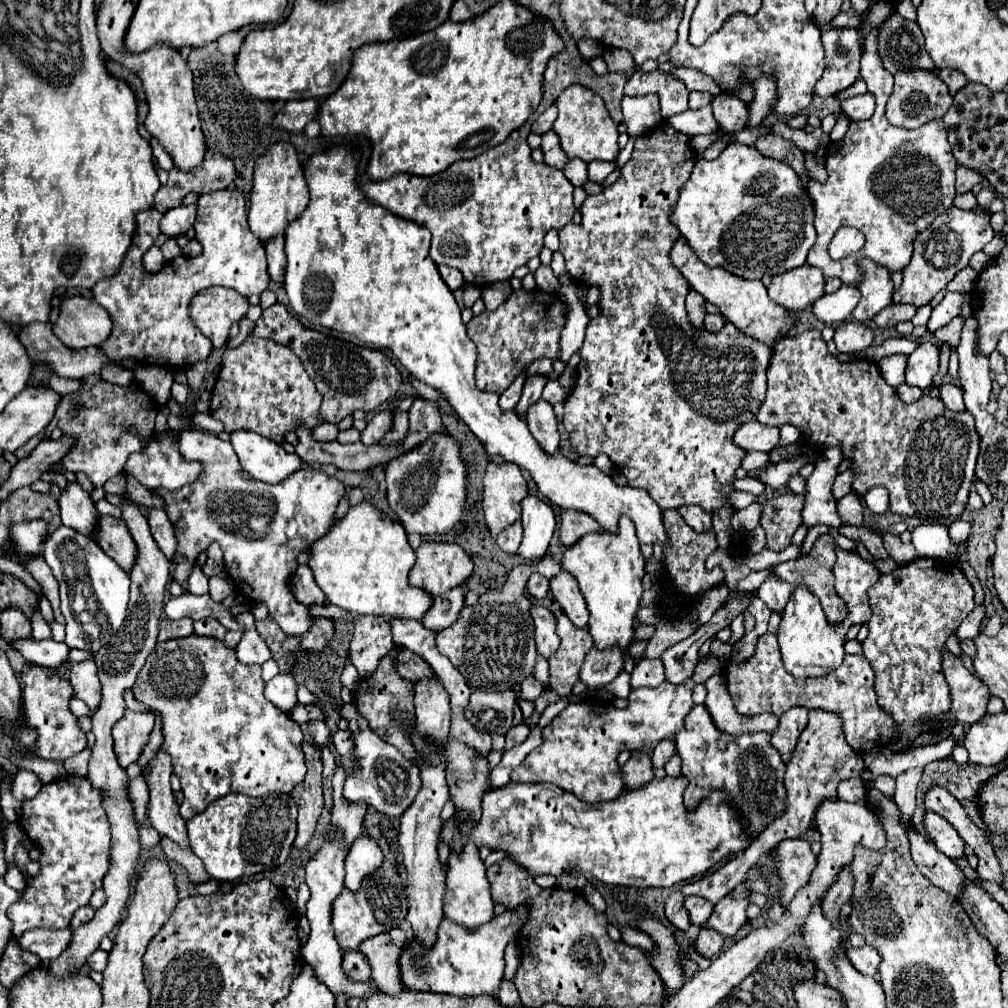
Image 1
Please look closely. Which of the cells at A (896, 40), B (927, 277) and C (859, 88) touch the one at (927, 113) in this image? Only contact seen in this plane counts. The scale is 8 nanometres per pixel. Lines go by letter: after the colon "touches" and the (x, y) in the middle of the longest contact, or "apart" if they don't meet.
A: touches (915, 70)
B: apart
C: apart

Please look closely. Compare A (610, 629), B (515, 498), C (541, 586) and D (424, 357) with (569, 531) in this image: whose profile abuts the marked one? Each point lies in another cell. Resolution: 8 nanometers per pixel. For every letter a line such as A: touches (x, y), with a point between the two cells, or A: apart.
A: touches (585, 534)
B: apart
C: apart
D: touches (587, 515)

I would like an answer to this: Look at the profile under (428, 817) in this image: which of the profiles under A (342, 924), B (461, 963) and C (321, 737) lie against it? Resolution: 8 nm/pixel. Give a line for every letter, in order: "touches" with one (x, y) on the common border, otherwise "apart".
A: touches (406, 896)
B: touches (434, 939)
C: apart

